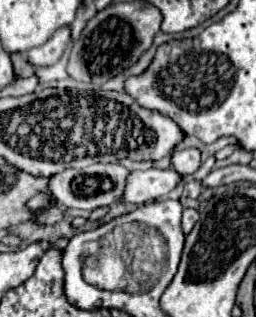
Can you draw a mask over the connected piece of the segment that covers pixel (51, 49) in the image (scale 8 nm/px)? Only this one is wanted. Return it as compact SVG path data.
M60 28L54 32L54 36L46 44L28 50L26 58L32 66L40 66L40 68L52 66L64 54L64 48L68 42L70 42L70 28Z

